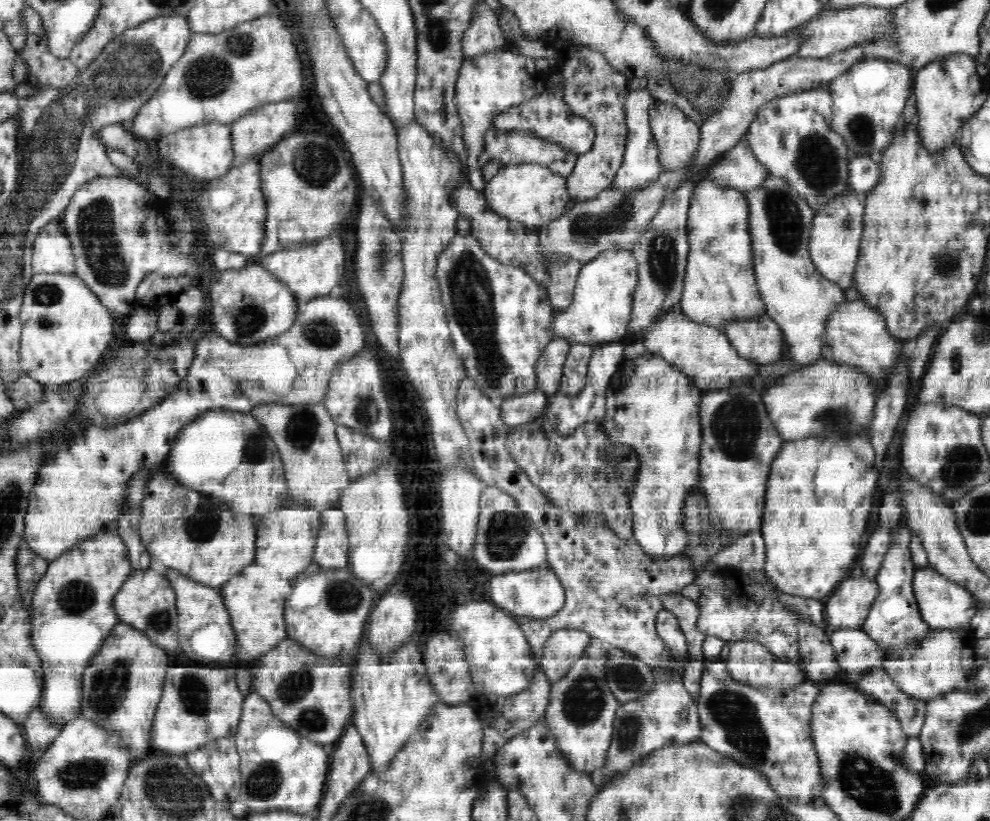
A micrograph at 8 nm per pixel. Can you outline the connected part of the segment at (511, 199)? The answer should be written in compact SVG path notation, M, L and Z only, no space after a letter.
M538 163L505 165L482 191L490 208L524 228L539 228L557 219L569 200L568 178Z

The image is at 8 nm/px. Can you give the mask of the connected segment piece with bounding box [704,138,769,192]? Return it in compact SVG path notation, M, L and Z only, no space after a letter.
M744 138L721 157L710 166L704 180L746 192L760 189L769 177L769 170L758 161Z

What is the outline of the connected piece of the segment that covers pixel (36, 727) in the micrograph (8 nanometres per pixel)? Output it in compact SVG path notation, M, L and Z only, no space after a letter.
M38 708L22 722L22 729L25 730L26 742L29 742L30 750L46 751L52 741L60 734L58 725L51 724Z

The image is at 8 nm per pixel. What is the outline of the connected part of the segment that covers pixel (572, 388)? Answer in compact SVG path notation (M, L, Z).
M572 345L569 349L564 368L560 371L560 382L557 392L564 392L574 398L588 378L589 361L593 354L592 345Z

